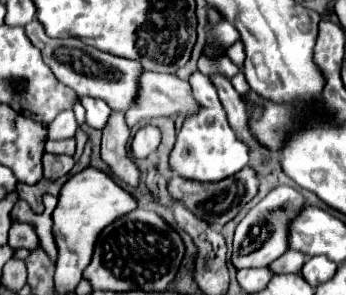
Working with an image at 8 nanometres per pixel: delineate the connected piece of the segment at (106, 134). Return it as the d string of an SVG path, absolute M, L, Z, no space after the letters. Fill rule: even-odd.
M114 114L110 116L110 126L102 130L102 160L110 166L114 176L118 176L122 182L126 182L132 188L138 188L140 172L130 160L128 154L128 138L130 138L130 128L124 122L124 114Z

